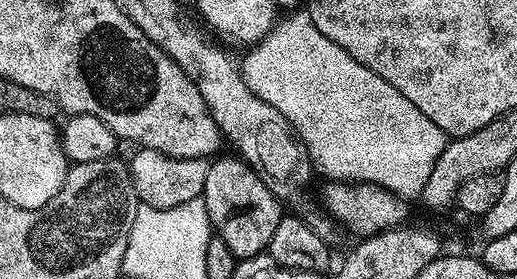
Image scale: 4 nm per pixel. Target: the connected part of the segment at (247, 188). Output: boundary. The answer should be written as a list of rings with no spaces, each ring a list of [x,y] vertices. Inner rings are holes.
[[[240,157],[233,159],[214,158],[207,169],[205,186],[205,208],[209,214],[210,228],[231,248],[231,253],[240,261],[254,259],[268,248],[275,229],[283,214],[282,204],[263,185],[263,181]],[[217,159],[217,160],[216,160]]]

